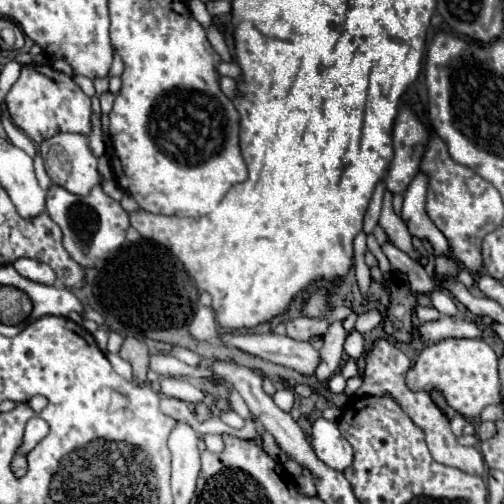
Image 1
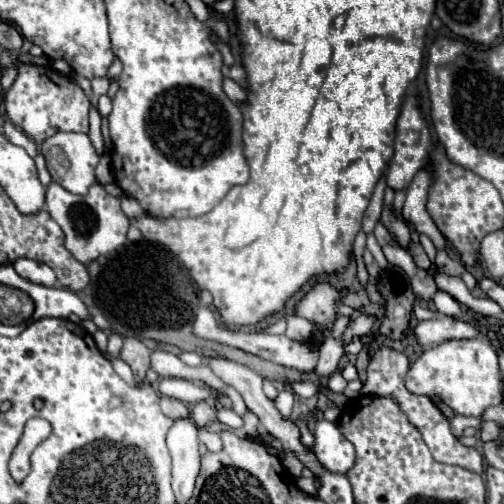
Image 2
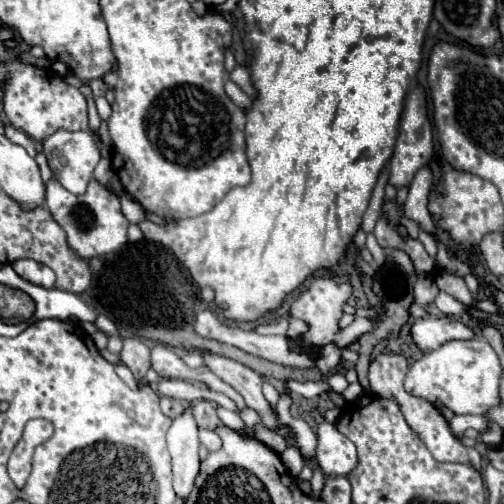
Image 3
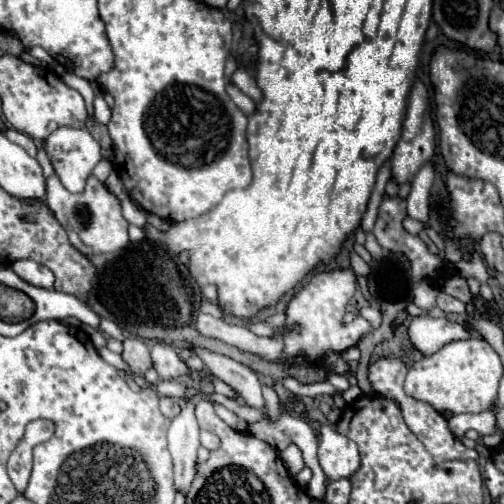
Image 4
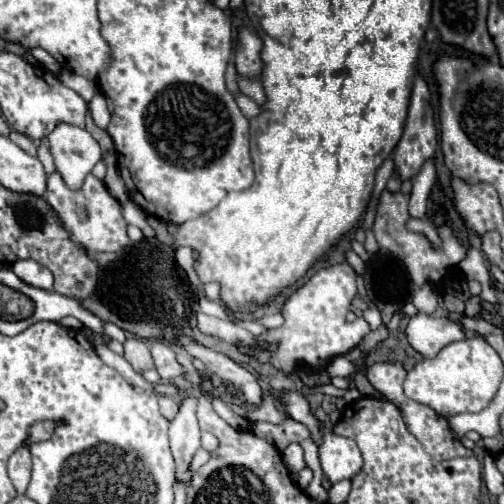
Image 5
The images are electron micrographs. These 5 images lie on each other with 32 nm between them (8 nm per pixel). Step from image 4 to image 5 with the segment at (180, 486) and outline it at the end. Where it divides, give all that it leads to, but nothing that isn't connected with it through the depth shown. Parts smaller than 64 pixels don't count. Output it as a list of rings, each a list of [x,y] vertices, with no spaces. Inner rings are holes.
[[[186,396],[180,404],[180,412],[176,418],[170,422],[170,450],[176,460],[176,480],[182,484],[190,484],[192,480],[192,470],[190,462],[200,448],[200,428],[196,420],[196,398]]]

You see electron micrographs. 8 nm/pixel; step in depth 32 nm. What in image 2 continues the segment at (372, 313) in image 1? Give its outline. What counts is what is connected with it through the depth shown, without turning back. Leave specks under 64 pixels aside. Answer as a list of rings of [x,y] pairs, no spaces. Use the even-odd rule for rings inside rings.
[[[362,314],[358,320],[354,320],[354,324],[350,328],[346,328],[344,342],[348,342],[352,336],[364,336],[364,334],[372,332],[376,322],[378,322],[378,318],[374,314]]]

